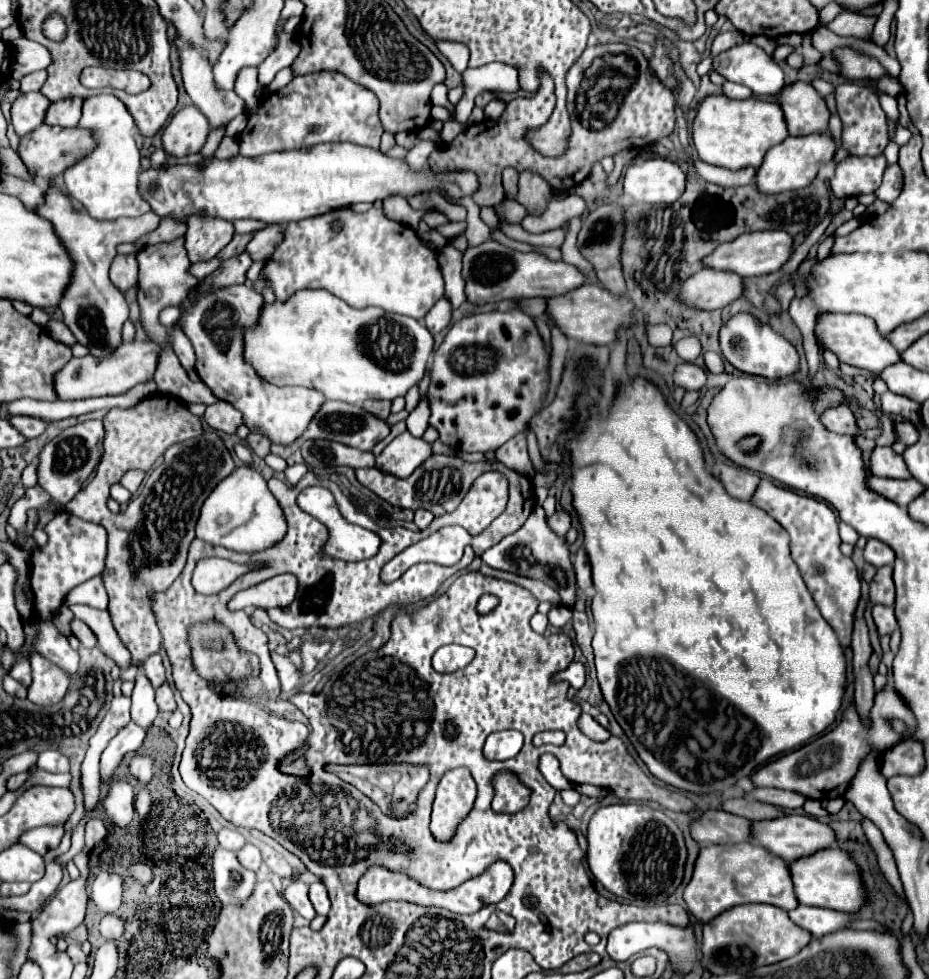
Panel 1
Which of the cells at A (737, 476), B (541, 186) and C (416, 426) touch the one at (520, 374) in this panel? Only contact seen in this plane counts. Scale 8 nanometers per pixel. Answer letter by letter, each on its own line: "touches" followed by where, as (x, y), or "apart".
A: apart
B: apart
C: touches (429, 410)

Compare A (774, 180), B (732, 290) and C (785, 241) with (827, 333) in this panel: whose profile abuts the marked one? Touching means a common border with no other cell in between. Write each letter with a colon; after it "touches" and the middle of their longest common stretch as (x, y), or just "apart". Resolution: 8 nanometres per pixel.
A: apart
B: apart
C: apart

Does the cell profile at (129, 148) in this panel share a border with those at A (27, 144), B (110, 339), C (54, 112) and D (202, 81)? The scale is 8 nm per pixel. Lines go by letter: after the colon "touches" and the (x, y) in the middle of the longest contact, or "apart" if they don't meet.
A: touches (88, 154)
B: touches (114, 219)
C: touches (80, 112)
D: apart

